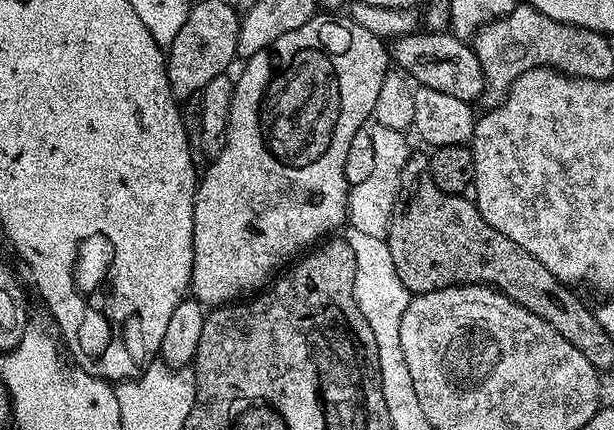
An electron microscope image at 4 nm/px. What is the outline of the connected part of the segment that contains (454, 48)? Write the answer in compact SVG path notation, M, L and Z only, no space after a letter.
M413 32L393 39L393 65L418 86L427 86L436 92L448 92L448 96L456 96L456 100L477 103L486 81L473 45L457 38L452 32L423 33Z

